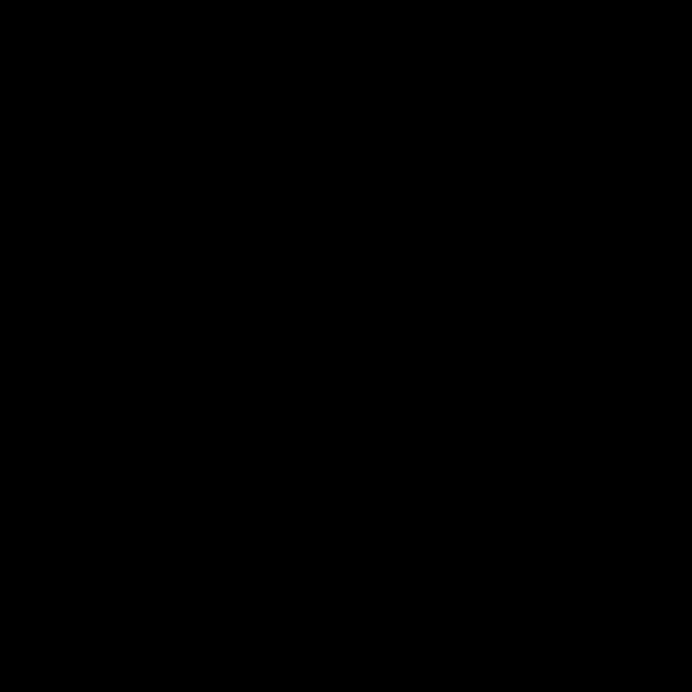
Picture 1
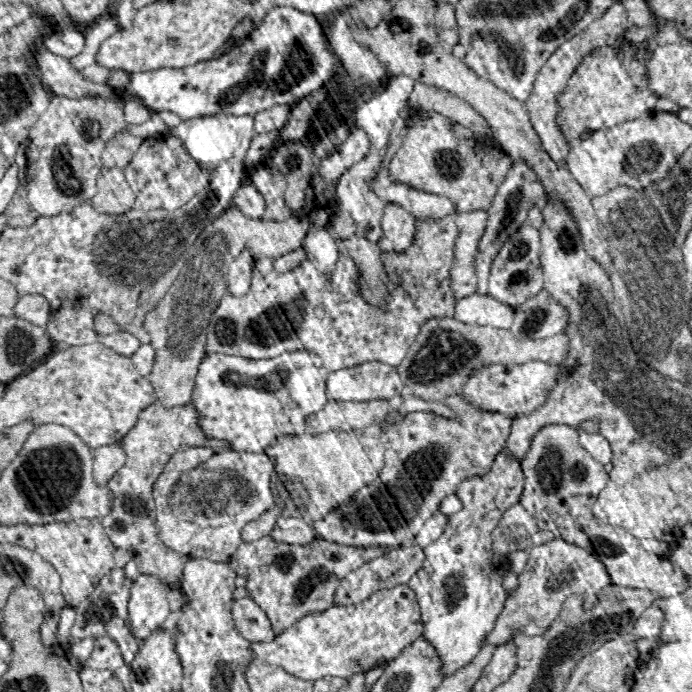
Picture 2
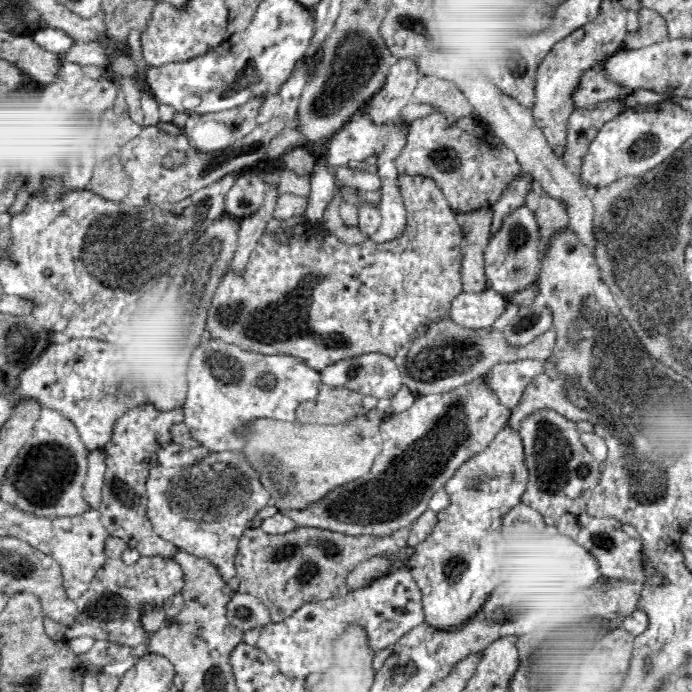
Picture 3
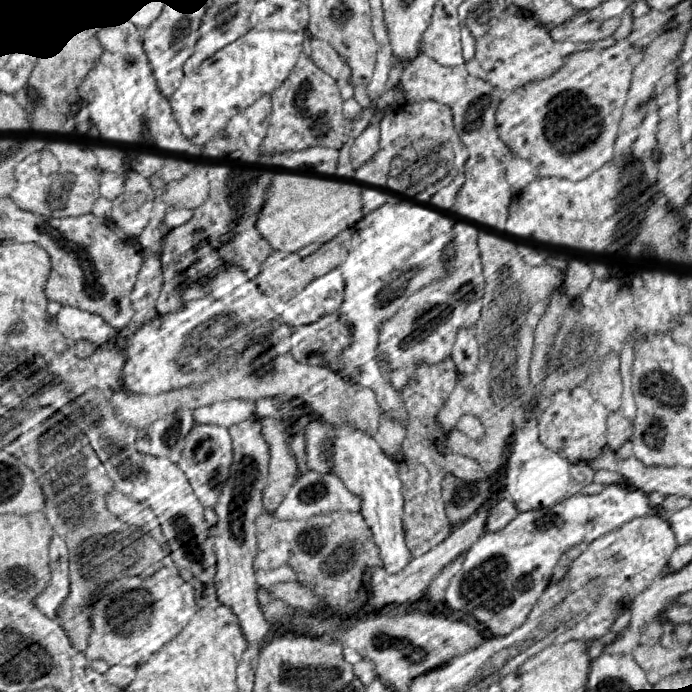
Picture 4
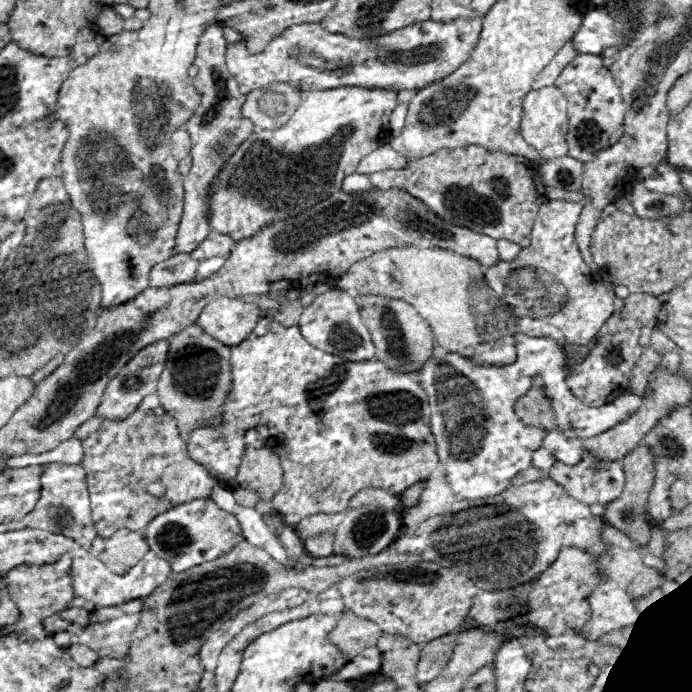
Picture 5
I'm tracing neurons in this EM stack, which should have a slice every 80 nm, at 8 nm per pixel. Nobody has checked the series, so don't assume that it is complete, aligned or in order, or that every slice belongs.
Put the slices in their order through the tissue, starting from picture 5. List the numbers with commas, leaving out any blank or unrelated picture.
5, 3, 2, 4

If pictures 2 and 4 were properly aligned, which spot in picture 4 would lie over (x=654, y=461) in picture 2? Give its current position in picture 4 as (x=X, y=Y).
(x=20, y=333)

